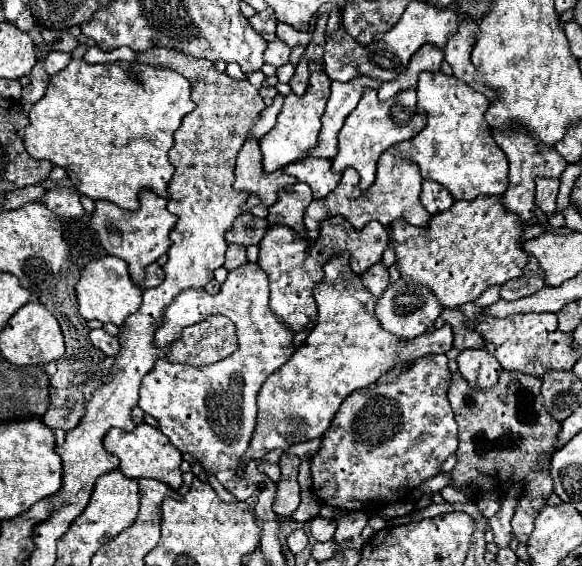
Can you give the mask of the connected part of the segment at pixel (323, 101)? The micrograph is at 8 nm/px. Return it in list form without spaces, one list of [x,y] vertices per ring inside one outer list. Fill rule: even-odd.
[[[309,64],[311,70],[311,82],[307,86],[307,92],[303,96],[297,94],[287,94],[285,96],[285,104],[281,114],[277,116],[277,124],[259,140],[261,144],[261,152],[263,152],[263,168],[265,172],[273,172],[279,168],[285,168],[291,162],[301,160],[309,148],[313,148],[317,144],[317,134],[321,128],[321,116],[325,112],[327,106],[327,98],[331,94],[331,80],[329,76],[323,72],[321,64]]]

